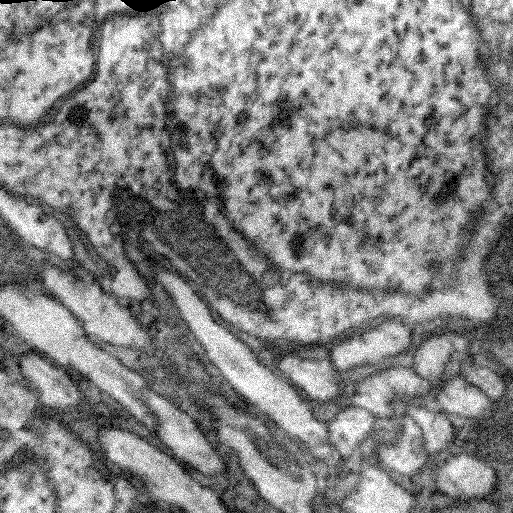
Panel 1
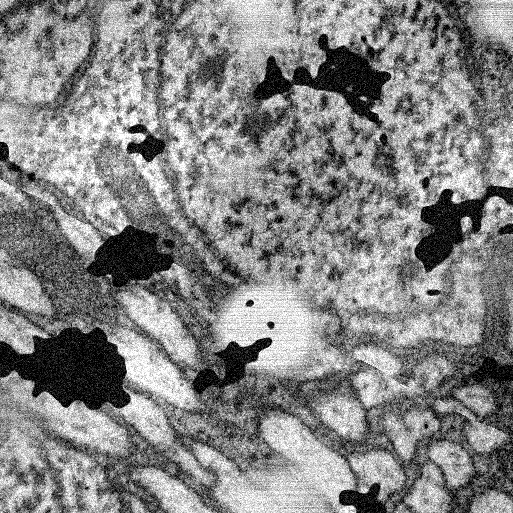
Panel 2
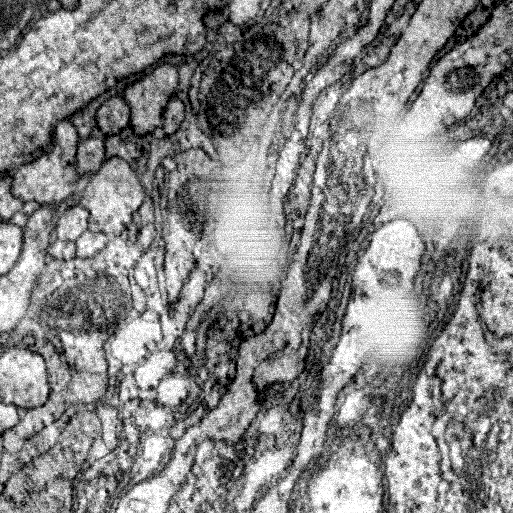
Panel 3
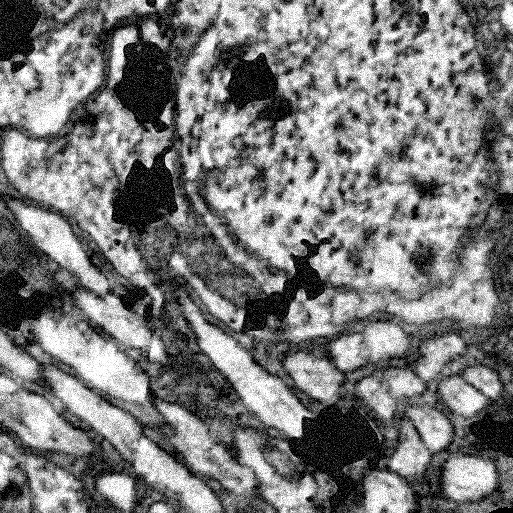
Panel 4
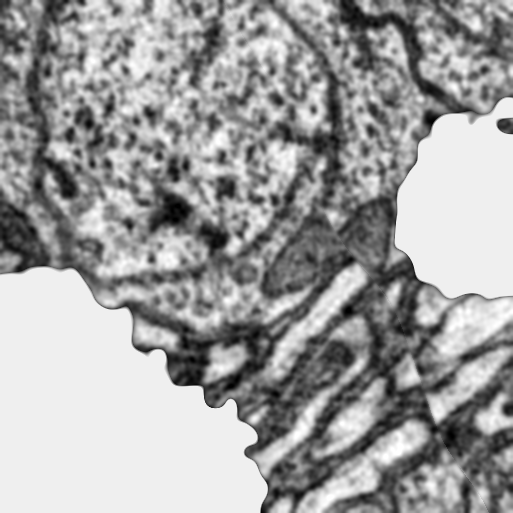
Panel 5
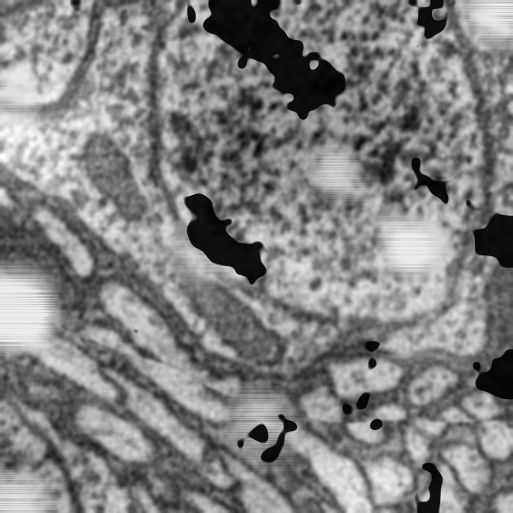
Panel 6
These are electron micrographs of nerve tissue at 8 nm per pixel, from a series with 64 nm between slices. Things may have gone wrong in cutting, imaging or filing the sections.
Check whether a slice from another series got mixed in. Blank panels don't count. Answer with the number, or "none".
3

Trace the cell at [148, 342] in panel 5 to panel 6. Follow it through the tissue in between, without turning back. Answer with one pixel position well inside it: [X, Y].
[355, 380]

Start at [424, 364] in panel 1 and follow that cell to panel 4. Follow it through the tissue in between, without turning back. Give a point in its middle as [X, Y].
[435, 354]

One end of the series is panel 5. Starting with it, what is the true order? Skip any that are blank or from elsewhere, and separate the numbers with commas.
5, 1, 4, 2, 6

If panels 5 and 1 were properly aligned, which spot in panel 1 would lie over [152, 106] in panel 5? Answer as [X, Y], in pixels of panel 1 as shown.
[365, 110]

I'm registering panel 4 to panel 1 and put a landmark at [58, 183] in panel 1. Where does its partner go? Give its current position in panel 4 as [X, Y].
[69, 189]

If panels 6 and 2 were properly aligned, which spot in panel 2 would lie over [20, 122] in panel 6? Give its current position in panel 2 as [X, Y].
[25, 119]

